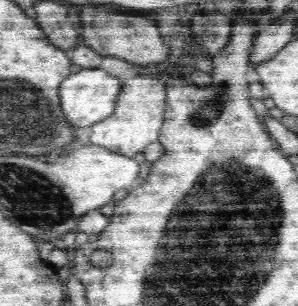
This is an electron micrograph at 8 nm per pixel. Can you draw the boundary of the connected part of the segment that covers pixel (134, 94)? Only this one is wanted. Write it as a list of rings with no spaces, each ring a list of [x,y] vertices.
[[[147,75],[123,80],[113,115],[91,126],[90,144],[119,152],[128,158],[135,157],[137,153],[143,153],[148,145],[157,142],[161,136],[161,125],[165,121],[166,99],[167,91],[161,80]]]

